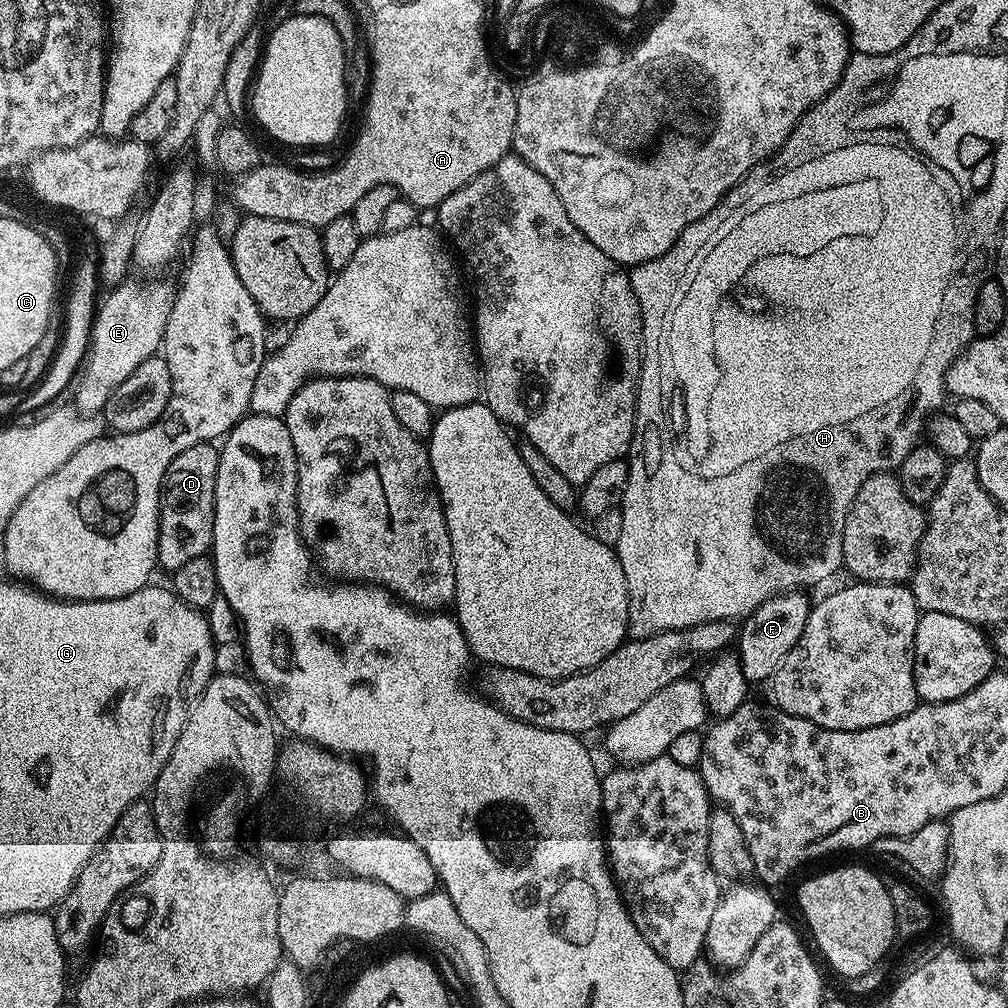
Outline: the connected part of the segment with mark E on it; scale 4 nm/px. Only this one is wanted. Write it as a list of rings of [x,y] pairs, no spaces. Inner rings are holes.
[[[156,278],[153,284],[131,284],[125,282],[115,285],[108,297],[99,301],[92,324],[92,335],[89,338],[87,357],[78,376],[80,389],[76,392],[75,407],[85,414],[103,413],[110,394],[146,358],[157,355],[164,343],[166,318],[176,301],[176,288],[166,281]]]

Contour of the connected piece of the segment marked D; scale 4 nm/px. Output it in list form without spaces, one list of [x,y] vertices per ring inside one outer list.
[[[215,443],[190,446],[190,450],[182,450],[164,475],[164,484],[160,487],[160,533],[158,534],[158,550],[156,563],[168,574],[178,571],[186,562],[199,556],[208,556],[212,547],[214,534],[214,486],[218,478],[218,462],[220,453]]]

